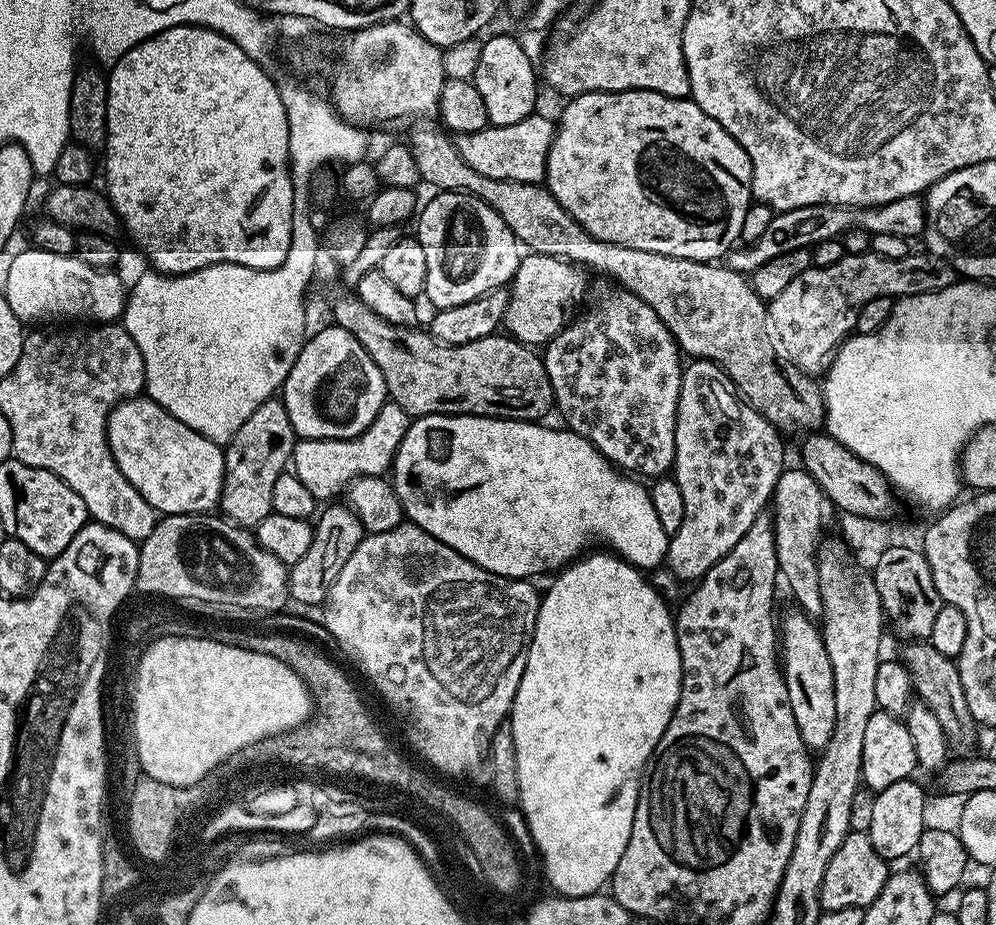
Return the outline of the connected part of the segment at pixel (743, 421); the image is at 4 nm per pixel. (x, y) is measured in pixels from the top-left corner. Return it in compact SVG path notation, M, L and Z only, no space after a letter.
M692 358L683 365L683 369L682 386L678 394L678 414L674 426L674 446L676 447L674 478L678 482L678 490L682 490L682 503L686 505L686 514L682 514L682 526L678 526L678 530L668 541L666 566L676 575L677 581L699 582L720 559L730 554L730 550L734 550L734 545L741 540L742 534L746 534L746 530L750 530L750 526L754 526L754 522L769 507L772 492L776 488L778 478L784 473L786 461L784 461L784 444L780 441L781 433L766 418L762 418L762 414L758 414L748 405L747 400L737 392L734 382L718 365L709 360Z

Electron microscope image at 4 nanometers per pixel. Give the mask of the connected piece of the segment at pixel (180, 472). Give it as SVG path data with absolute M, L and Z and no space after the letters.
M147 395L131 396L108 415L108 445L118 470L150 502L157 514L208 514L220 503L224 486L224 448L178 422Z

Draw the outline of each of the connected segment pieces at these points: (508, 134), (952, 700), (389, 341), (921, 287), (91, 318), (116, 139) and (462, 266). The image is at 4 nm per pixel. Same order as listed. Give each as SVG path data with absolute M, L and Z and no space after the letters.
M533 114L514 126L486 127L480 132L462 132L455 137L458 154L466 166L486 174L486 178L502 178L514 182L540 184L548 175L548 155L552 139L556 137L557 125L541 114Z
M914 640L903 646L905 648L898 653L898 659L912 677L915 695L923 700L926 706L930 706L930 710L934 710L934 715L948 739L949 749L960 758L975 753L978 725L970 714L970 706L966 706L966 694L962 690L962 678L956 669L956 660L934 650L932 644L922 640Z
M355 294L338 297L332 304L332 316L336 319L333 320L335 327L345 328L350 334L354 334L354 338L358 338L358 342L362 342L366 354L370 354L370 358L374 358L374 366L378 366L378 370L382 370L382 378L386 382L386 390L388 391L388 400L393 404L402 406L402 410L406 410L409 417L497 416L499 420L531 420L533 422L540 422L545 419L543 416L548 411L553 411L552 387L550 386L550 378L546 374L546 366L544 365L541 353L533 350L527 344L521 344L519 340L512 339L507 334L493 334L486 338L478 338L474 342L466 342L465 344L442 344L440 341L434 339L431 331L424 330L424 332L419 332L419 327L391 324L390 322L386 322L386 318L378 318L378 314L374 314L374 310L370 310L370 306L366 306L366 302L359 300Z
M871 250L855 254L844 254L841 260L833 264L824 264L807 268L778 298L767 301L766 307L766 334L770 338L770 346L774 346L777 357L785 364L798 366L803 372L816 374L820 367L823 369L829 363L830 357L836 349L848 339L858 322L858 310L866 306L874 298L890 296L903 298L905 296L917 296L927 292L937 292L946 286L957 283L958 273L950 267L947 260L941 260L938 256L927 254L910 254L906 258L882 258Z
M29 246L25 252L20 252L12 261L8 264L8 273L4 276L4 288L2 288L2 294L6 298L6 302L10 302L10 307L14 309L14 314L18 314L18 318L26 326L48 326L51 320L64 320L60 322L95 322L96 324L110 324L119 321L124 315L124 301L126 299L126 284L120 281L120 276L116 270L109 270L104 266L97 266L90 262L82 262L79 256L56 254L46 251L46 249L39 248L37 246Z
M183 24L170 30L162 30L148 40L134 46L121 60L111 65L108 77L108 105L106 126L108 139L102 148L102 176L108 179L106 195L120 215L123 231L140 247L151 267L168 276L181 276L202 270L215 264L237 264L251 268L277 268L286 262L286 254L292 245L292 210L296 207L292 193L292 169L286 163L286 142L290 138L290 126L286 106L280 97L277 81L268 77L265 65L250 58L242 46L214 30L200 24Z
M437 191L436 196L428 205L421 207L418 212L418 221L420 225L417 226L415 235L420 241L422 250L426 250L426 286L424 287L424 296L433 305L433 309L439 310L441 308L453 308L454 306L462 306L462 302L474 302L474 298L485 296L487 292L493 292L496 288L503 288L512 279L512 275L518 270L520 265L520 257L522 255L521 245L518 243L516 236L506 226L506 222L502 220L491 206L486 202L482 202L477 196L470 196L466 192L441 192Z

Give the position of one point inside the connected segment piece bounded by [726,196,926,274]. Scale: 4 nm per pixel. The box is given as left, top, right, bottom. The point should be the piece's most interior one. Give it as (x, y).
(809, 225)

